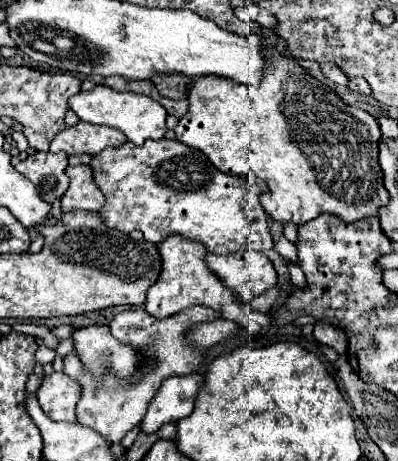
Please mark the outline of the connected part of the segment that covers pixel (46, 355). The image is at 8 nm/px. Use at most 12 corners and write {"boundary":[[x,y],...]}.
{"boundary":[[36,336],[39,344],[36,361],[40,365],[52,363],[56,351],[48,349],[42,338]]}

